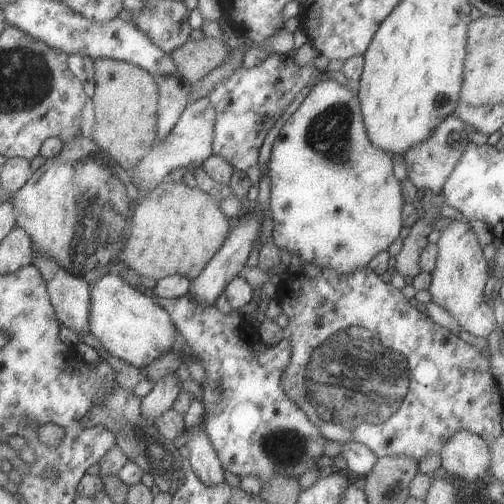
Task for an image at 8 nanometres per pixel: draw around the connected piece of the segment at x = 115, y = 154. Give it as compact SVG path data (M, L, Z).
M94 58L94 120L91 139L117 166L130 173L156 139L159 94L152 74L134 64Z

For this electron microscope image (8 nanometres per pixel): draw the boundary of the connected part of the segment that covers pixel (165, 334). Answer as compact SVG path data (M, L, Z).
M112 272L101 278L96 277L90 286L89 333L99 340L99 344L111 356L142 369L177 347L174 339L177 330L169 314L151 298L147 298L137 286L131 286L126 279Z

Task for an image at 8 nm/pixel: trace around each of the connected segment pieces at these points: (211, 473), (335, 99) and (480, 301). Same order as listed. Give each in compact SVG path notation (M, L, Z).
M193 426L192 428L186 428L185 433L187 433L187 442L184 445L189 450L187 459L193 474L205 486L223 484L224 470L215 449L212 447L211 442L209 442L202 427Z
M333 79L319 80L309 90L298 108L285 120L275 137L270 150L270 157L267 167L267 175L270 180L270 207L272 219L271 238L273 244L279 250L287 250L289 254L298 256L304 264L313 264L315 267L331 268L337 274L351 274L351 270L359 270L363 266L368 266L369 260L387 250L387 246L399 236L401 232L401 210L405 201L401 194L399 181L393 175L391 168L391 156L375 148L366 133L366 128L362 118L357 92L349 90L348 87Z
M463 219L439 227L439 239L436 242L438 251L434 269L430 272L430 284L427 289L430 300L447 310L460 328L477 338L486 340L497 327L490 301L485 302L491 282L489 267L470 224Z

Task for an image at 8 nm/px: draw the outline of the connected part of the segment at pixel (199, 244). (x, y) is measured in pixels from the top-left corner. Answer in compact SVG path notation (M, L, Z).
M166 179L140 195L131 216L121 260L135 274L156 281L174 274L197 278L221 248L231 225L210 194L196 186L189 188L181 181Z

